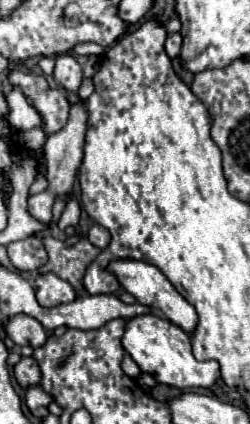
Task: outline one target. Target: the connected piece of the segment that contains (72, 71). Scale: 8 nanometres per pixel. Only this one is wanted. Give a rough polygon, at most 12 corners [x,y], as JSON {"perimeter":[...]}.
{"perimeter":[[72,54],[56,56],[54,78],[60,86],[76,92],[82,68]]}

